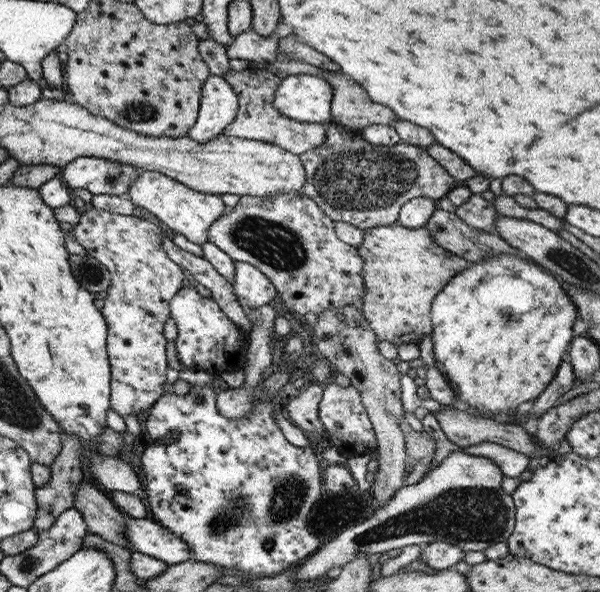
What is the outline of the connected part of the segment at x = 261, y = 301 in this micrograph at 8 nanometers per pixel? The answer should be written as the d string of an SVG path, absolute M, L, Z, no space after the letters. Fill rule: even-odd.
M234 262L233 292L238 303L250 310L268 305L278 294L276 286L256 268L246 262Z

